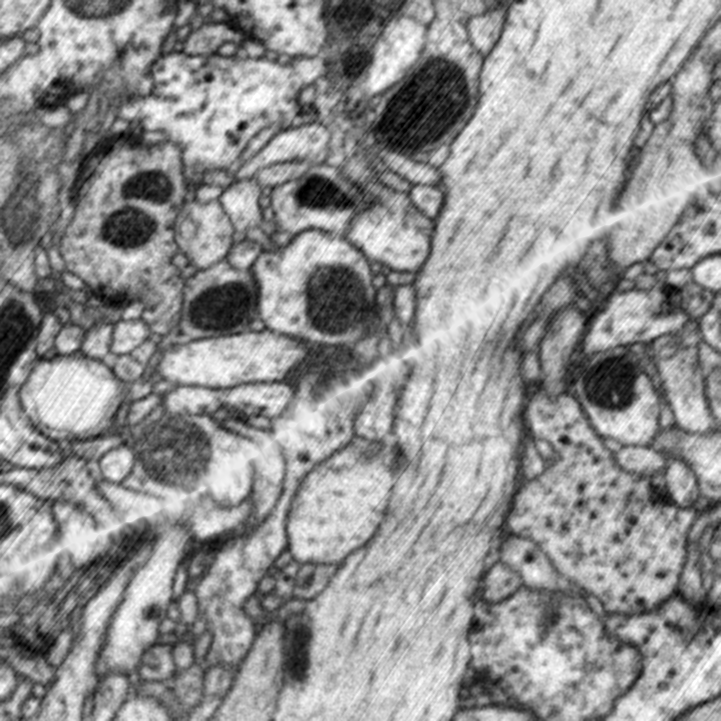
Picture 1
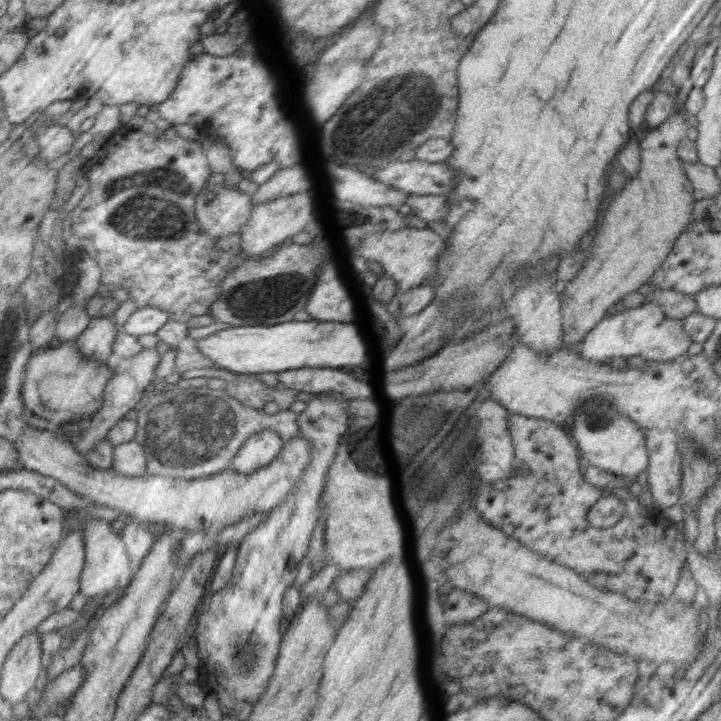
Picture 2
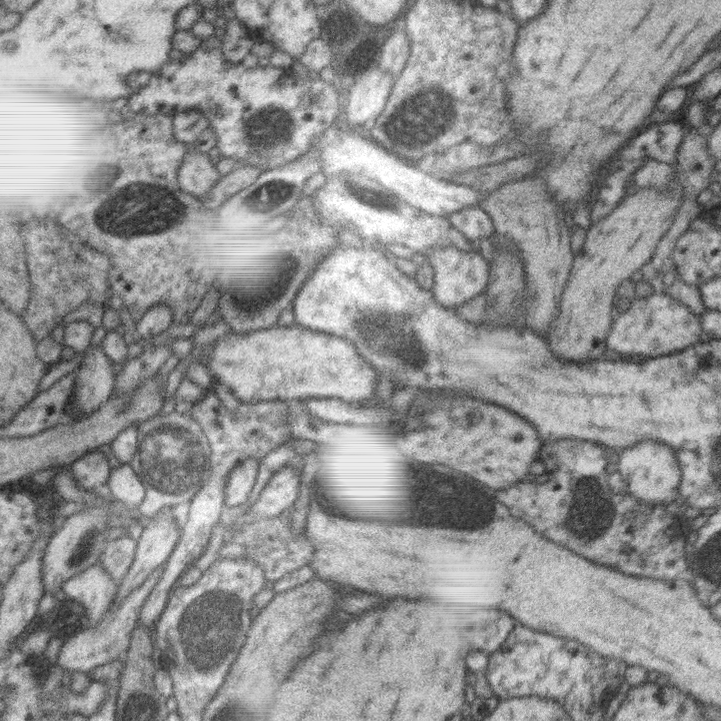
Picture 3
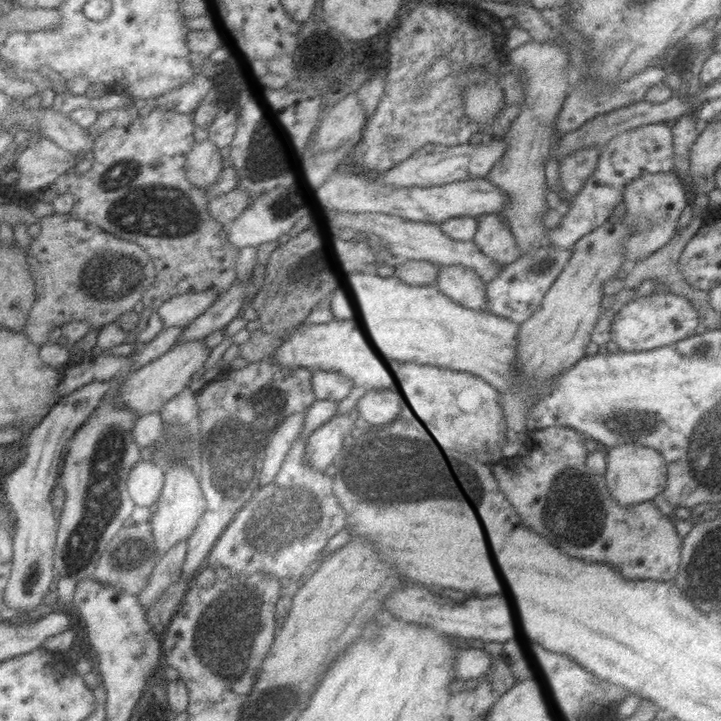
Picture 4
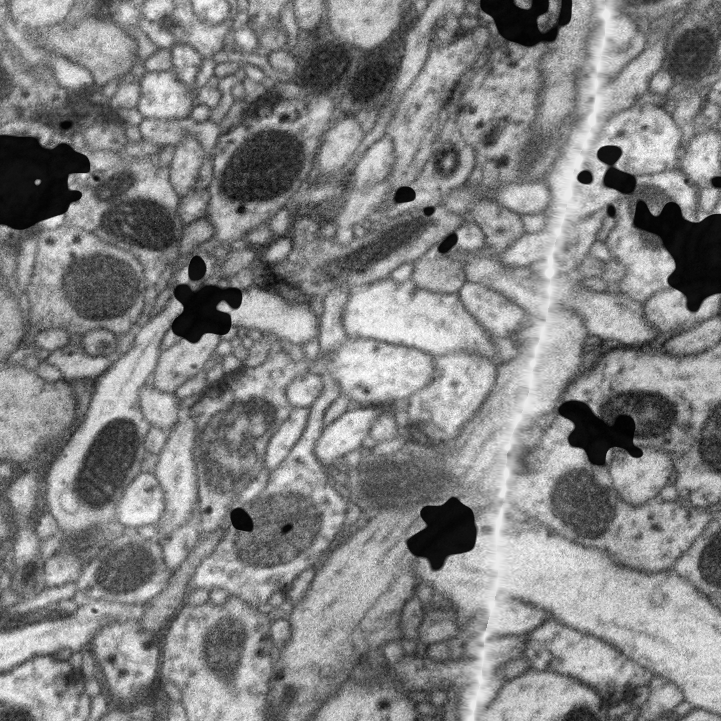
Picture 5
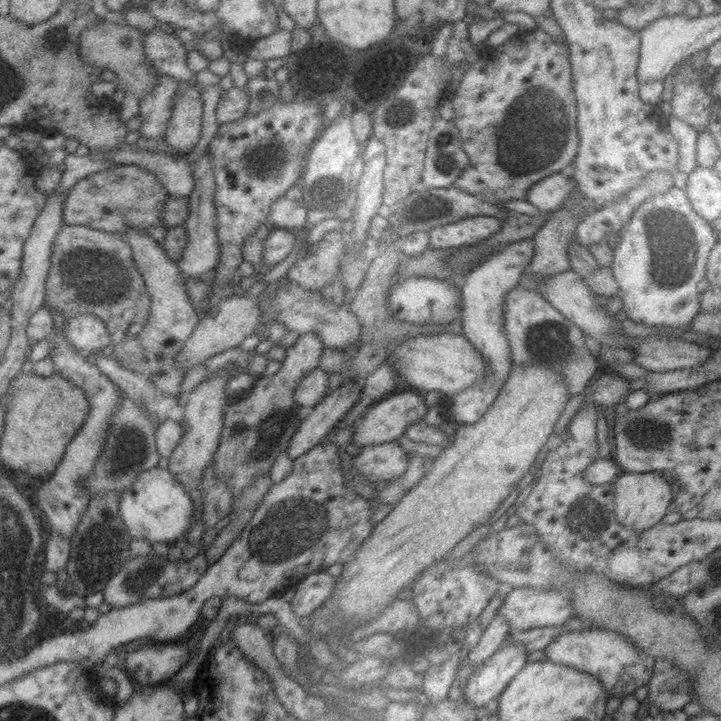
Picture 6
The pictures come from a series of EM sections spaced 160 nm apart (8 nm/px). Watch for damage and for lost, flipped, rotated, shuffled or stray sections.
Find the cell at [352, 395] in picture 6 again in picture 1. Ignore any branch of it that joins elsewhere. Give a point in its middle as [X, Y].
[232, 487]

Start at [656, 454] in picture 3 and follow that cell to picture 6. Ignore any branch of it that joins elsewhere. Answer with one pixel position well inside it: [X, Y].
[642, 500]

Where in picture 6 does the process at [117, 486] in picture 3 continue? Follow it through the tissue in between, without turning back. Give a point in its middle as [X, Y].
[157, 507]

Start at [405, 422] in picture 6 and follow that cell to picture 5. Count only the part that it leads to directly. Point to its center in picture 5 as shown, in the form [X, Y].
[344, 435]

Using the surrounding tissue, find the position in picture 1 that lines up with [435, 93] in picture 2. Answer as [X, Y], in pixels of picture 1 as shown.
[462, 94]

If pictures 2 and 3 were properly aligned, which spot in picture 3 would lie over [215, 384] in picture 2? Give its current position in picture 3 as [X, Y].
[195, 414]

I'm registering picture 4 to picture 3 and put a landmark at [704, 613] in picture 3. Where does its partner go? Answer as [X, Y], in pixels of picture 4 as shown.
[707, 629]

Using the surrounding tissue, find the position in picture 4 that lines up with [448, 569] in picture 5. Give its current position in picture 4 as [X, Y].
[460, 557]

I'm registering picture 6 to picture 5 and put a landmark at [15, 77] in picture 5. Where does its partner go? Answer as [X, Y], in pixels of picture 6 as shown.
[1, 69]

